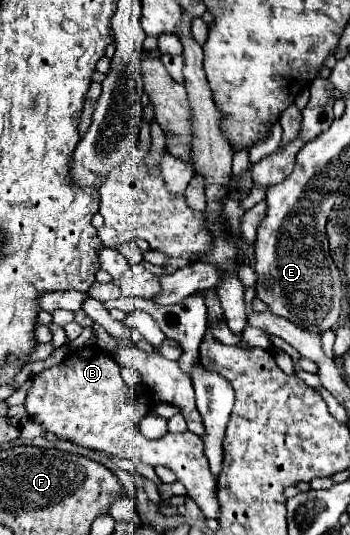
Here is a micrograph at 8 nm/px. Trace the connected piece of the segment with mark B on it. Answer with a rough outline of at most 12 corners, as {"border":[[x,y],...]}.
{"border":[[91,346],[33,376],[29,416],[61,440],[171,468],[217,518],[203,440],[139,424],[113,356]]}

